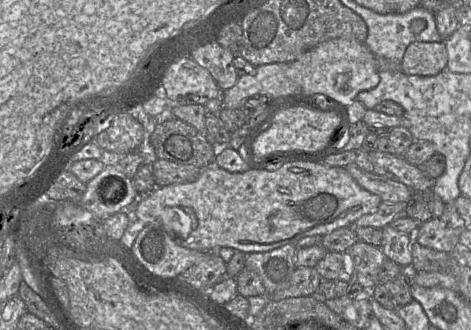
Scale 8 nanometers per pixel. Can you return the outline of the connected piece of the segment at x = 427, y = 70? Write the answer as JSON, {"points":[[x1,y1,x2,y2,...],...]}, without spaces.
{"points":[[444,41,413,42,405,50,400,70,406,75,435,76,446,69,447,61]]}

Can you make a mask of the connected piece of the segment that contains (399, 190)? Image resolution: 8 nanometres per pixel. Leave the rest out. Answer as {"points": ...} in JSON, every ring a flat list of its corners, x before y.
{"points":[[351,163,345,168,362,188,378,195,382,202,409,203,413,196,412,190,408,186,373,172,365,172,359,169,355,163]]}

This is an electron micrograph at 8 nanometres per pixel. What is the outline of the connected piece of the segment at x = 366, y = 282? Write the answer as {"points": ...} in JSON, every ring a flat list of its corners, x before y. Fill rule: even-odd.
{"points":[[358,241,345,252,354,266,354,282,365,289,373,289,378,284,378,273,387,259,381,248]]}

